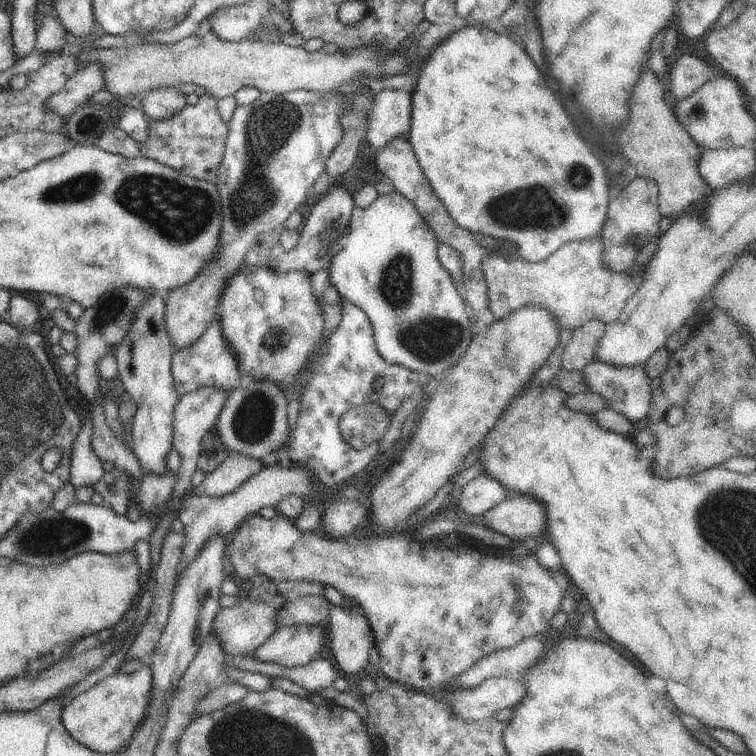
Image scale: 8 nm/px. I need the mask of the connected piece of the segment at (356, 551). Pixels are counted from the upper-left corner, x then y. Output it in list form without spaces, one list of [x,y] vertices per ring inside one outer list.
[[[276,514],[271,519],[265,519],[264,517],[256,515],[248,517],[229,538],[226,551],[227,554],[230,554],[230,563],[232,564],[232,568],[234,568],[235,577],[238,578],[238,580],[242,580],[242,582],[252,580],[259,574],[266,575],[276,583],[284,582],[284,580],[308,580],[332,585],[338,592],[341,592],[343,596],[353,598],[354,602],[362,608],[362,612],[364,612],[364,616],[368,618],[368,624],[370,624],[370,628],[372,628],[372,632],[374,632],[373,642],[375,647],[379,650],[379,666],[377,673],[388,677],[391,681],[398,681],[415,690],[424,691],[429,687],[436,688],[437,685],[444,681],[458,678],[475,662],[478,662],[481,658],[489,654],[510,648],[530,637],[541,637],[545,629],[547,630],[549,628],[548,624],[560,618],[562,594],[568,590],[568,584],[570,584],[570,580],[568,580],[562,572],[550,574],[548,570],[544,570],[544,568],[536,562],[536,558],[534,558],[532,554],[528,554],[528,558],[524,558],[522,564],[520,564],[520,562],[510,562],[510,560],[506,560],[506,558],[500,558],[492,548],[484,548],[484,546],[478,546],[478,544],[472,544],[472,542],[474,542],[474,539],[466,535],[450,535],[448,538],[441,540],[436,539],[432,540],[432,542],[429,540],[428,544],[424,544],[423,542],[415,541],[413,531],[408,532],[408,539],[403,538],[400,534],[394,536],[382,534],[380,537],[373,537],[372,539],[366,540],[365,543],[360,543],[359,541],[355,542],[351,537],[339,541],[328,539],[325,535],[323,538],[322,532],[304,533],[303,531],[299,531],[289,518],[286,518],[282,514]]]

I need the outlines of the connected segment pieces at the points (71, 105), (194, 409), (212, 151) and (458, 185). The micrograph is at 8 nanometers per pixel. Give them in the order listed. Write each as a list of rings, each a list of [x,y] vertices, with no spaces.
[[[99,65],[76,70],[58,92],[43,102],[45,114],[50,112],[64,120],[78,107],[88,104],[88,96],[103,90],[103,71]]]
[[[202,387],[197,391],[185,394],[179,398],[173,410],[173,449],[178,452],[181,458],[179,468],[179,483],[176,490],[179,495],[184,497],[191,488],[190,476],[197,469],[197,462],[200,460],[200,446],[202,439],[206,436],[218,420],[221,408],[230,395],[227,391],[215,389],[214,387]]]
[[[206,92],[194,105],[186,104],[171,117],[148,118],[147,137],[138,141],[139,156],[154,159],[197,179],[210,181],[218,176],[229,133],[218,111],[218,99]]]
[[[482,24],[466,25],[447,36],[427,57],[418,62],[419,66],[414,76],[416,86],[411,94],[411,123],[409,141],[412,143],[416,158],[423,168],[426,178],[432,185],[438,198],[442,200],[451,217],[464,229],[475,235],[492,236],[498,240],[510,240],[519,247],[520,258],[531,263],[545,261],[552,252],[558,250],[565,242],[577,241],[595,237],[603,229],[607,208],[612,197],[608,186],[609,176],[605,171],[605,163],[600,158],[594,158],[592,150],[576,136],[574,124],[566,116],[552,88],[544,82],[542,74],[534,66],[534,62],[524,52],[524,47],[512,36],[500,31],[496,26]]]

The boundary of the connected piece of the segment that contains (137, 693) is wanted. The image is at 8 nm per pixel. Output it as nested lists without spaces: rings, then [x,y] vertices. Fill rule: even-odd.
[[[144,665],[133,673],[114,672],[89,690],[72,699],[63,708],[62,724],[80,745],[97,753],[113,754],[130,740],[131,734],[147,715],[151,701],[151,668]]]

